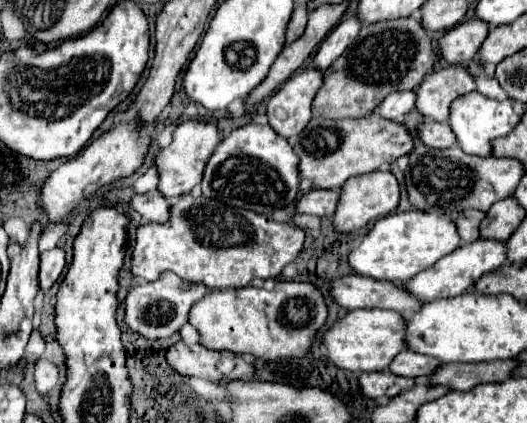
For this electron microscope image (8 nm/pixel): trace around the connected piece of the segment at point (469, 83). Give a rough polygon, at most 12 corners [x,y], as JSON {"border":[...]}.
{"border":[[462,65],[426,75],[416,109],[448,123],[452,101],[476,89]]}

